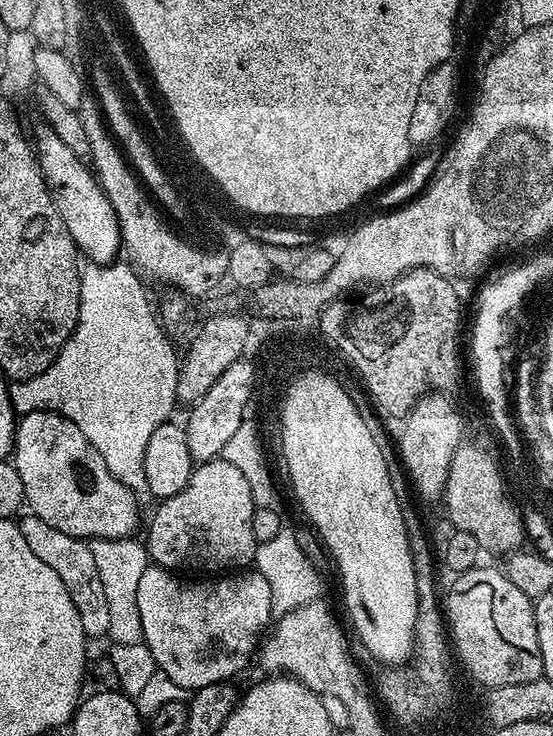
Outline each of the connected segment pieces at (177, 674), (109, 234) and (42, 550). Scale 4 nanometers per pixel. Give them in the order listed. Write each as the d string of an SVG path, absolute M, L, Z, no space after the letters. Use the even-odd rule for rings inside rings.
M149 566L142 571L142 578L138 581L137 590L138 614L141 615L142 624L142 643L144 643L144 645L149 648L150 653L153 654L157 669L168 674L178 686L195 690L202 686L223 684L231 681L233 678L236 678L232 676L238 675L239 672L247 666L248 659L250 659L251 656L253 659L254 653L257 651L258 645L261 643L262 637L265 635L266 629L273 619L274 613L272 611L272 599L270 598L270 582L266 582L266 578L262 578L262 574L255 570L240 570L235 574L220 574L215 578L192 578L196 580L179 580L176 576L179 575L177 575L175 571L159 566Z
M40 122L36 128L34 139L36 160L42 170L42 178L50 190L50 198L58 210L58 218L66 222L70 234L74 238L77 249L94 264L111 264L121 255L120 223L114 214L114 206L110 206L110 198L102 190L100 181L92 170L69 150L54 134L54 130L46 122Z
M28 514L25 520L19 521L22 530L22 538L26 538L26 546L34 550L37 558L42 558L62 583L66 590L72 595L74 606L78 610L78 619L82 621L82 630L85 637L92 636L107 637L109 631L109 603L106 602L105 591L102 590L101 579L98 578L97 564L91 554L89 541L80 540L77 536L62 534L54 526L42 522L42 518Z

